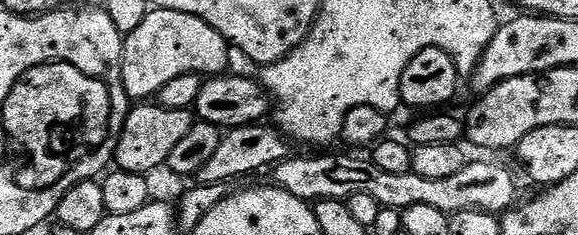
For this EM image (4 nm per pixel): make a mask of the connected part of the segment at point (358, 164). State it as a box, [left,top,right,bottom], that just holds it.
[273,155,518,215]

